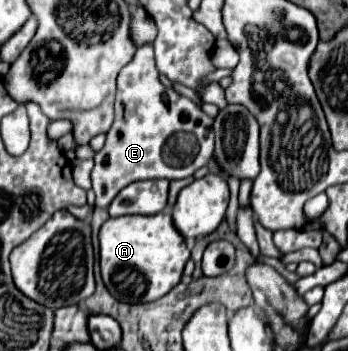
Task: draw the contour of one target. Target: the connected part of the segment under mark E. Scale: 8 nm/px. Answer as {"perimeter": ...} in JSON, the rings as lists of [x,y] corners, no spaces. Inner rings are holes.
{"perimeter":[[[144,43],[136,49],[132,61],[118,75],[118,93],[116,93],[116,119],[106,135],[106,145],[94,157],[92,169],[92,187],[96,193],[96,207],[108,207],[120,189],[132,181],[142,179],[184,179],[194,175],[196,169],[204,167],[214,153],[214,135],[212,135],[212,117],[208,117],[198,105],[190,99],[178,95],[174,89],[168,89],[160,81],[160,73],[154,65],[154,45]]]}

